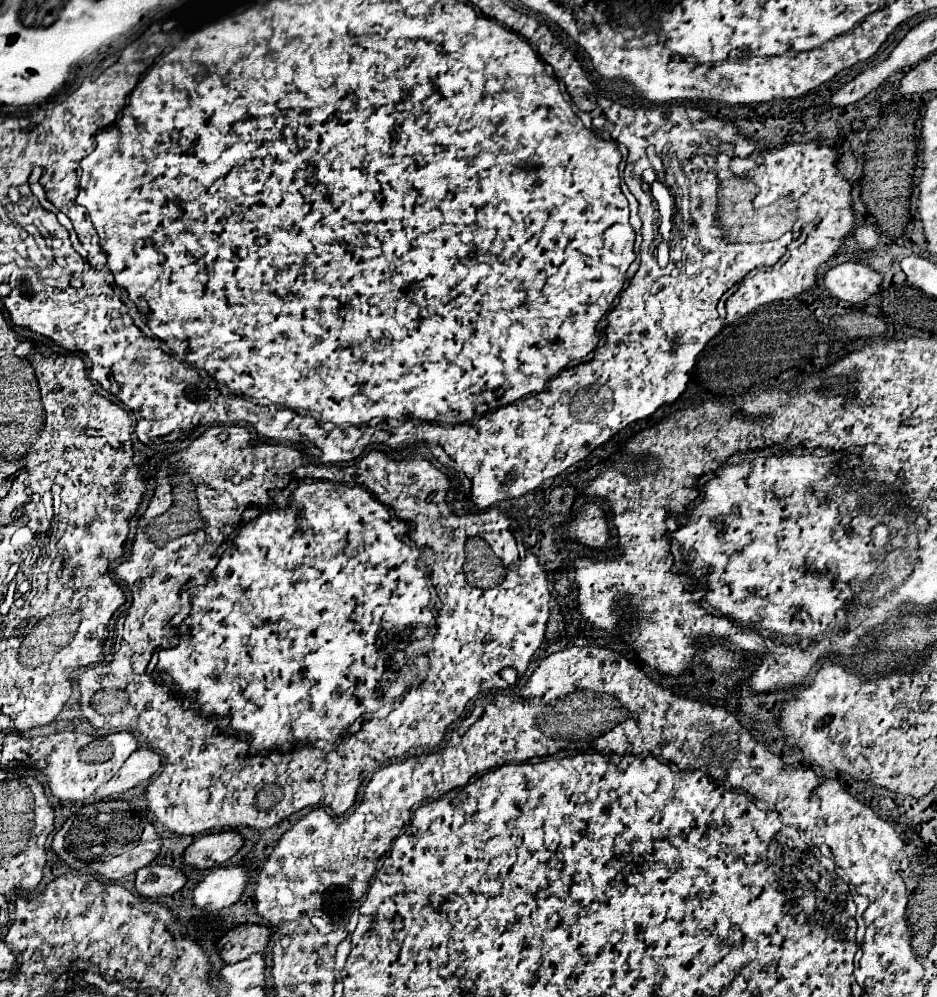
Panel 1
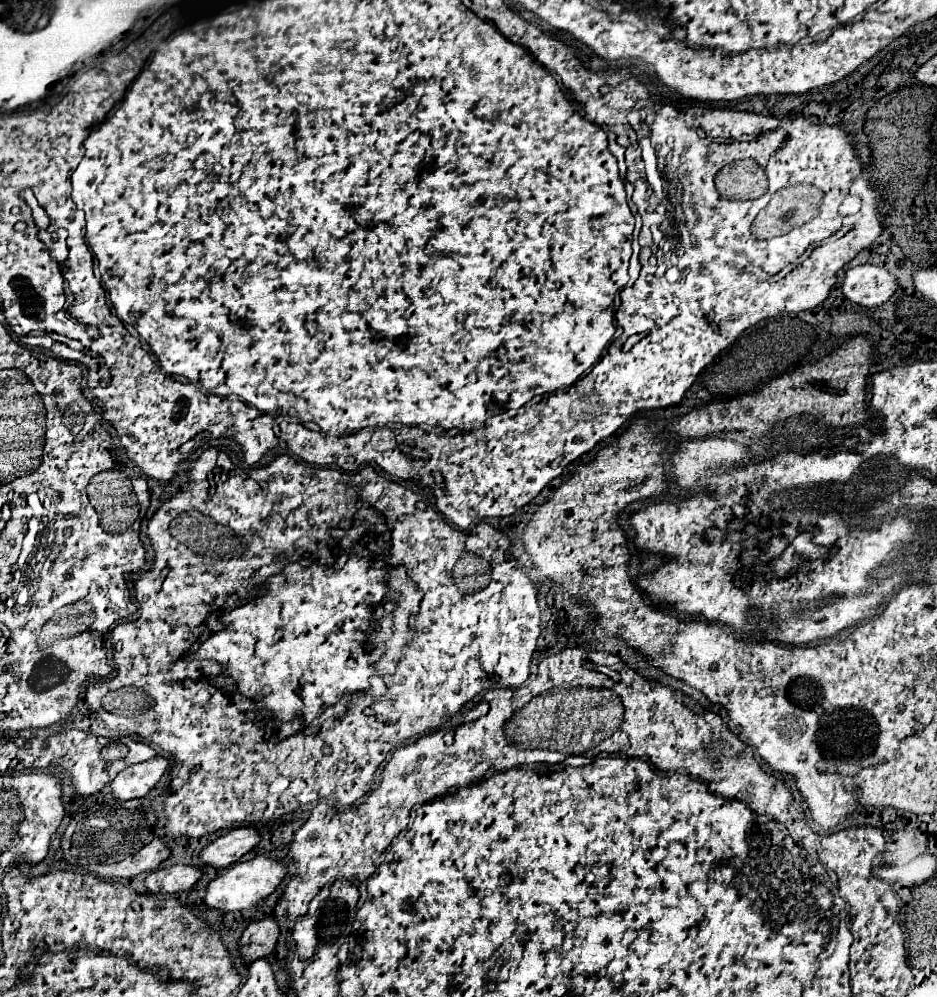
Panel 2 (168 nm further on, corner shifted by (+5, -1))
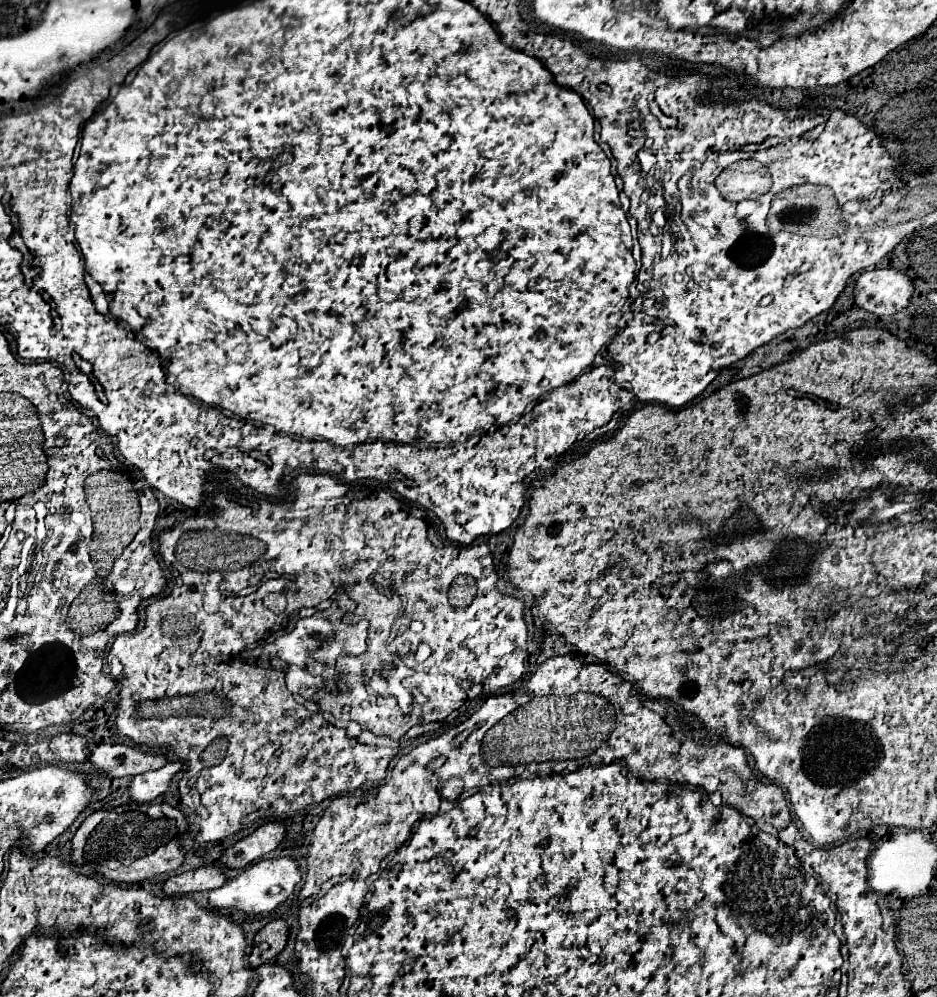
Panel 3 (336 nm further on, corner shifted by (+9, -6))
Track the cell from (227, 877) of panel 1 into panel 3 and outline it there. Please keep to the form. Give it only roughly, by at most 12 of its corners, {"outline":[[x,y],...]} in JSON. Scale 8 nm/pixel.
{"outline":[[290,858],[258,860],[210,890],[214,910],[272,912],[300,882]]}

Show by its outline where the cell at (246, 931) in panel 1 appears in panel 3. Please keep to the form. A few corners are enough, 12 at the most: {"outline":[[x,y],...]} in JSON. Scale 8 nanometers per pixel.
{"outline":[[284,920],[266,924],[254,936],[250,966],[270,962],[288,940]]}

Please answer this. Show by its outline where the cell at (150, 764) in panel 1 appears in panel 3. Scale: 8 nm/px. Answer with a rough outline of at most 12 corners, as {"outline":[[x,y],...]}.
{"outline":[[180,762],[132,778],[134,802],[152,802],[164,794]]}

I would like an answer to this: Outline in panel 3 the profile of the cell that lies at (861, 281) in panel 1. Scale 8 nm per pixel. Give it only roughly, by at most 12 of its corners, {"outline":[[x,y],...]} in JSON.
{"outline":[[866,270],[856,306],[878,316],[902,310],[910,280],[896,270]]}

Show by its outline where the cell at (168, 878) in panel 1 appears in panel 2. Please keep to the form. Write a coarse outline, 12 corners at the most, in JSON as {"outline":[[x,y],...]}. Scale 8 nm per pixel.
{"outline":[[172,865],[148,873],[150,893],[190,891],[202,871]]}

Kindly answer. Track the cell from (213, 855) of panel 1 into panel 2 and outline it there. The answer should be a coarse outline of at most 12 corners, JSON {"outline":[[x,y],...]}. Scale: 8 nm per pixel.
{"outline":[[254,827],[212,841],[200,859],[212,867],[238,863],[260,843]]}

